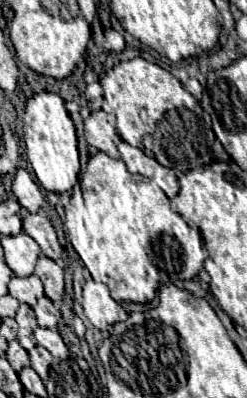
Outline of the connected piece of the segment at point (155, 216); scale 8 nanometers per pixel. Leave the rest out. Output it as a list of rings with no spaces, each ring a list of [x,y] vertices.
[[[95,152],[89,158],[85,174],[72,188],[71,200],[65,204],[63,229],[93,280],[107,284],[117,302],[147,304],[153,300],[159,284],[191,280],[203,270],[203,262],[207,258],[199,230],[187,226],[187,222],[171,210],[171,202],[165,192],[151,178],[131,174],[123,160],[113,160],[103,152]]]

